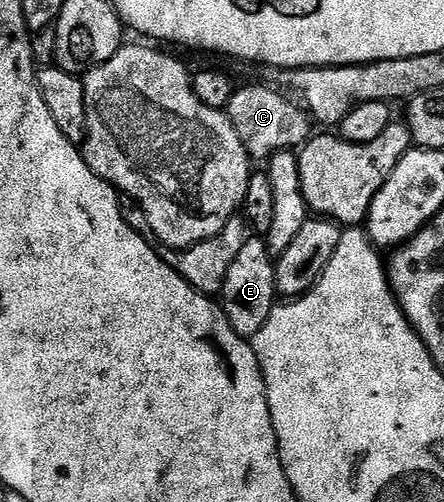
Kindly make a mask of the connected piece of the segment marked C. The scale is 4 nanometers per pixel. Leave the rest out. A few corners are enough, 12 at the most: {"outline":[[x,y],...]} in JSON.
{"outline":[[267,85],[236,88],[225,112],[248,157],[298,150],[310,116]]}

